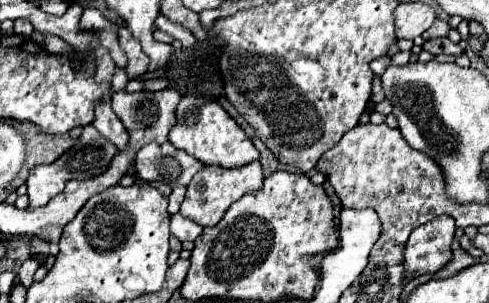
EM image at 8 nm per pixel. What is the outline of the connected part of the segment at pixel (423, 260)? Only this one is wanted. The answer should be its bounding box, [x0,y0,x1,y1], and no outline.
[405,216,455,276]

